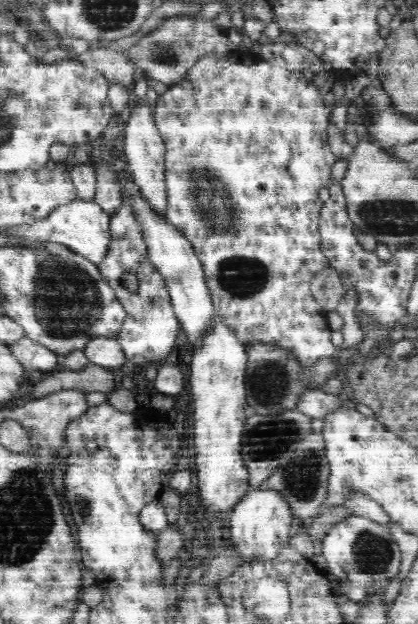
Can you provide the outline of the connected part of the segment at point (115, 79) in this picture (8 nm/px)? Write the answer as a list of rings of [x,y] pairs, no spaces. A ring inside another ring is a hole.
[[[111,49],[89,50],[89,59],[86,59],[91,67],[97,68],[109,83],[121,83],[127,87],[135,86],[133,73],[136,67],[127,58],[127,53],[117,53]]]

